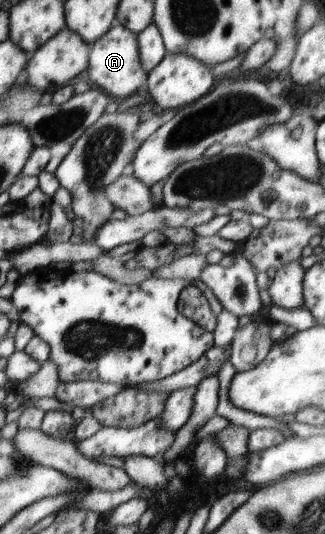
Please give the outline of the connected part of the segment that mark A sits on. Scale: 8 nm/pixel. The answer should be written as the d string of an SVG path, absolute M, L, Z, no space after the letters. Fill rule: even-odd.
M115 21L101 39L91 43L90 67L86 72L88 80L112 99L122 100L133 92L137 93L139 86L145 82L143 68L137 60L137 39L130 29Z

